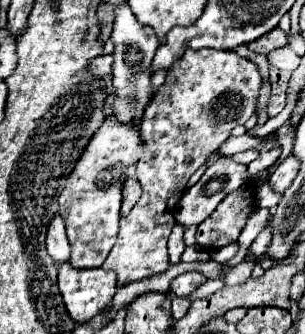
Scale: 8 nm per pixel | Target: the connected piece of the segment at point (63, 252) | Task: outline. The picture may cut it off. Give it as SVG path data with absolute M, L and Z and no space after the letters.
M55 215L51 219L47 237L45 237L45 245L47 245L47 253L57 263L65 263L69 259L69 241L65 237L65 221L61 219L61 215Z

